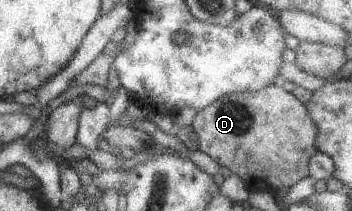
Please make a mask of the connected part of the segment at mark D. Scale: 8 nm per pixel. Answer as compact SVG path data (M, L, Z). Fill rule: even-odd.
M273 84L267 85L258 91L234 92L219 97L217 100L210 102L207 106L205 106L205 108L198 109L189 126L192 128L194 136L197 140L195 149L200 150L203 152L203 154L207 154L209 158L215 160L215 162L217 162L217 164L219 164L219 166L223 168L225 172L236 174L244 182L244 185L249 189L259 188L268 190L270 189L268 185L271 182L272 186L275 188L284 186L285 188L289 189L296 182L299 182L301 178L308 176L307 162L309 162L309 158L311 158L311 156L313 156L313 154L316 152L314 140L317 134L317 127L312 121L312 118L309 118L305 105L300 100L297 100L297 98L293 96L293 93L287 92L282 87L275 86Z

